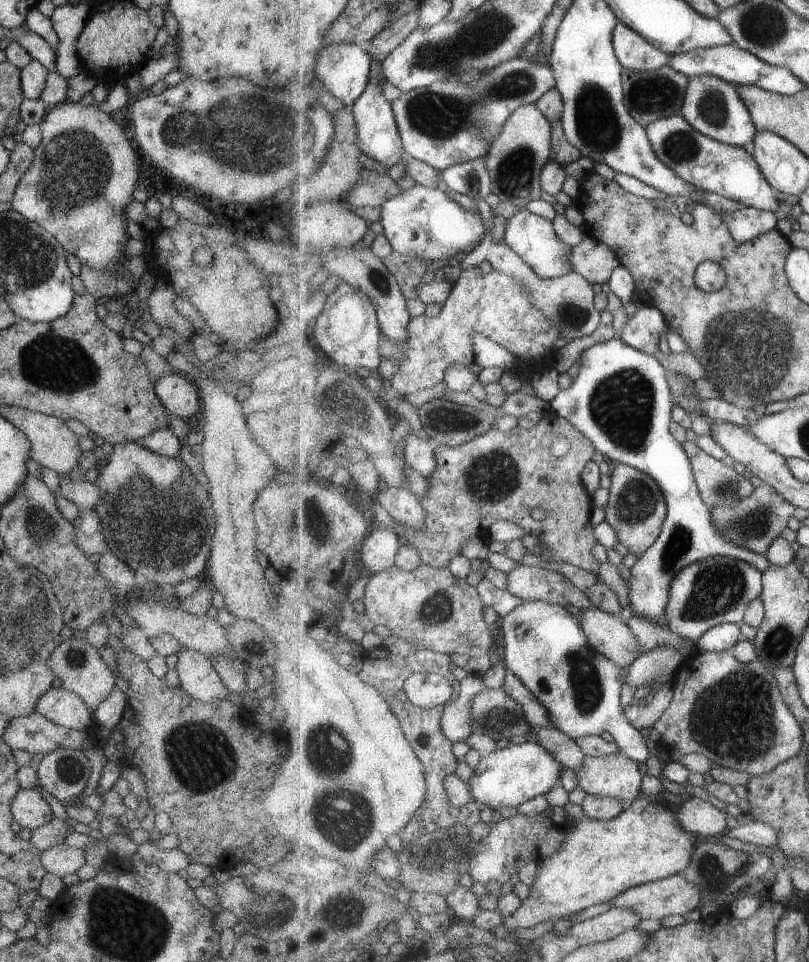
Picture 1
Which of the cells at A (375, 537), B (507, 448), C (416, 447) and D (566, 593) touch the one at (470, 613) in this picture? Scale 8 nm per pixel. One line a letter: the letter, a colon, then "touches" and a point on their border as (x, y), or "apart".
A: touches (382, 570)
B: touches (434, 566)
C: apart
D: touches (516, 595)

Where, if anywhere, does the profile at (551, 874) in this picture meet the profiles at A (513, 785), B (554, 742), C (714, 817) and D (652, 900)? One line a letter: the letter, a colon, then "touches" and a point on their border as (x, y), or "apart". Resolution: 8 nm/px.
A: apart
B: apart
C: touches (682, 825)
D: touches (646, 882)

